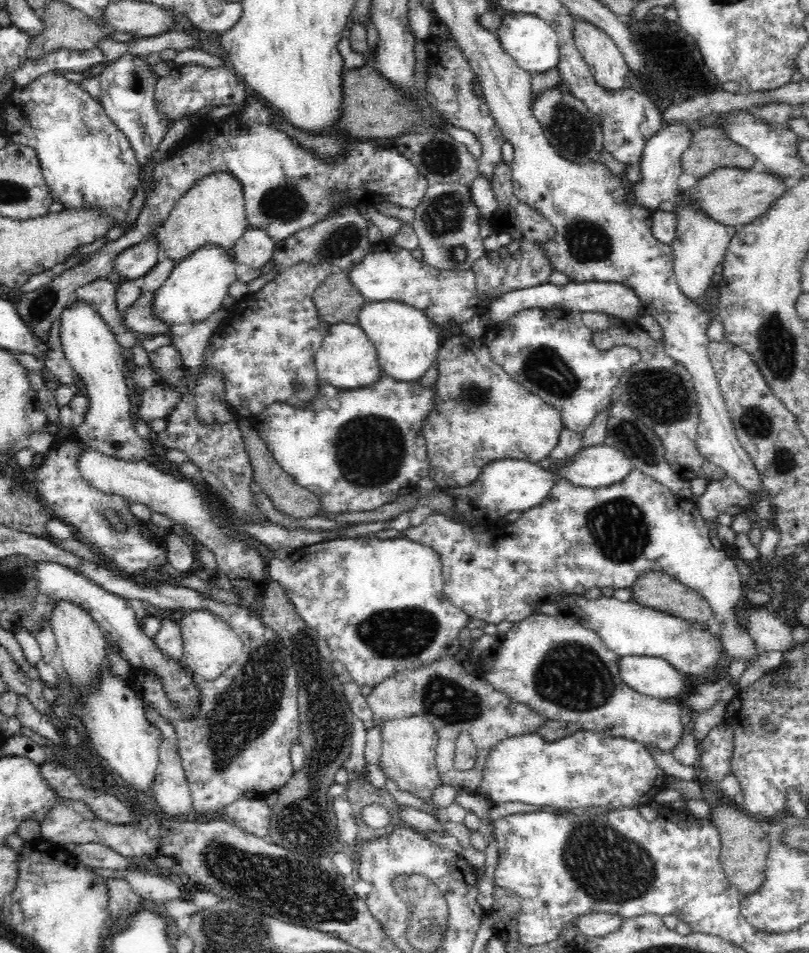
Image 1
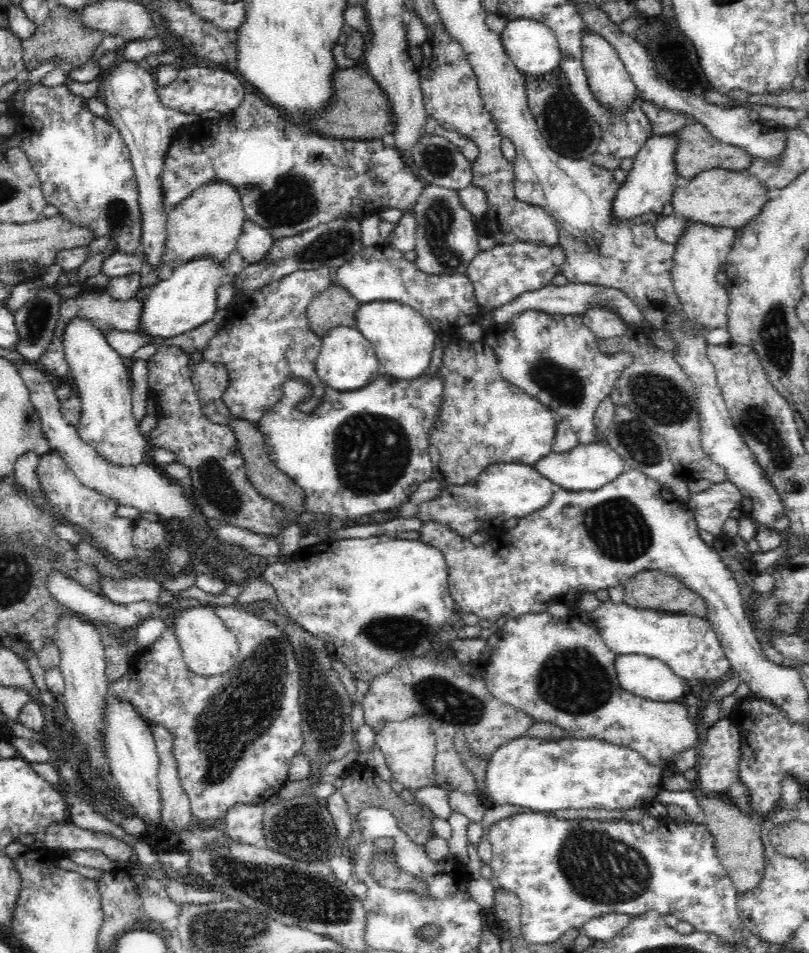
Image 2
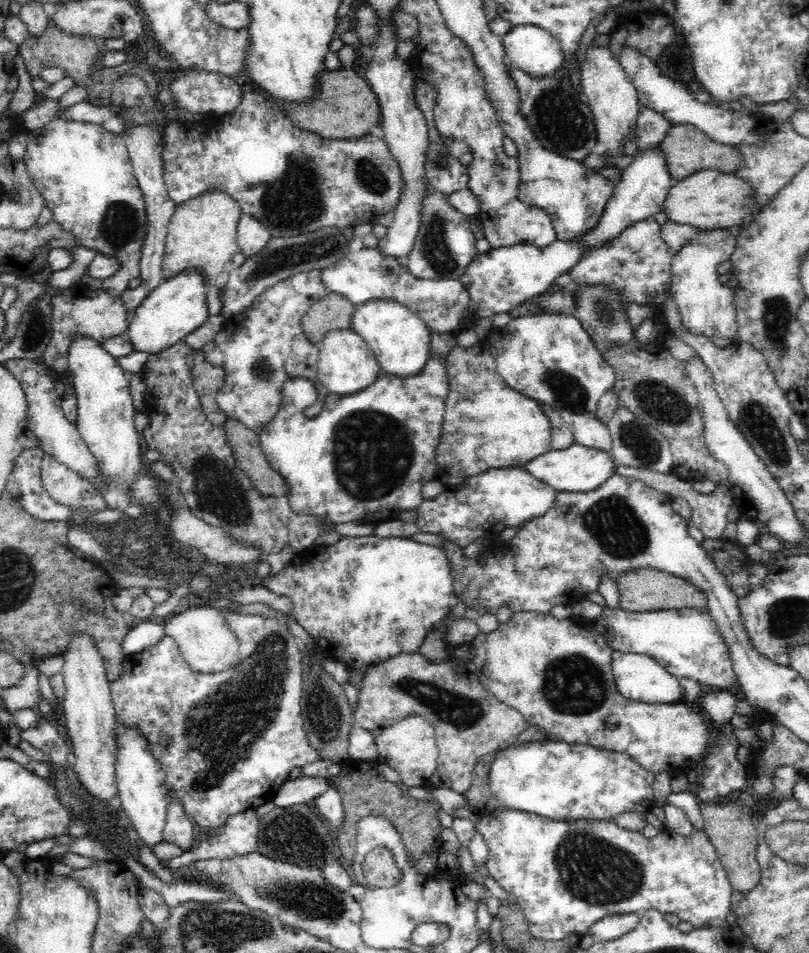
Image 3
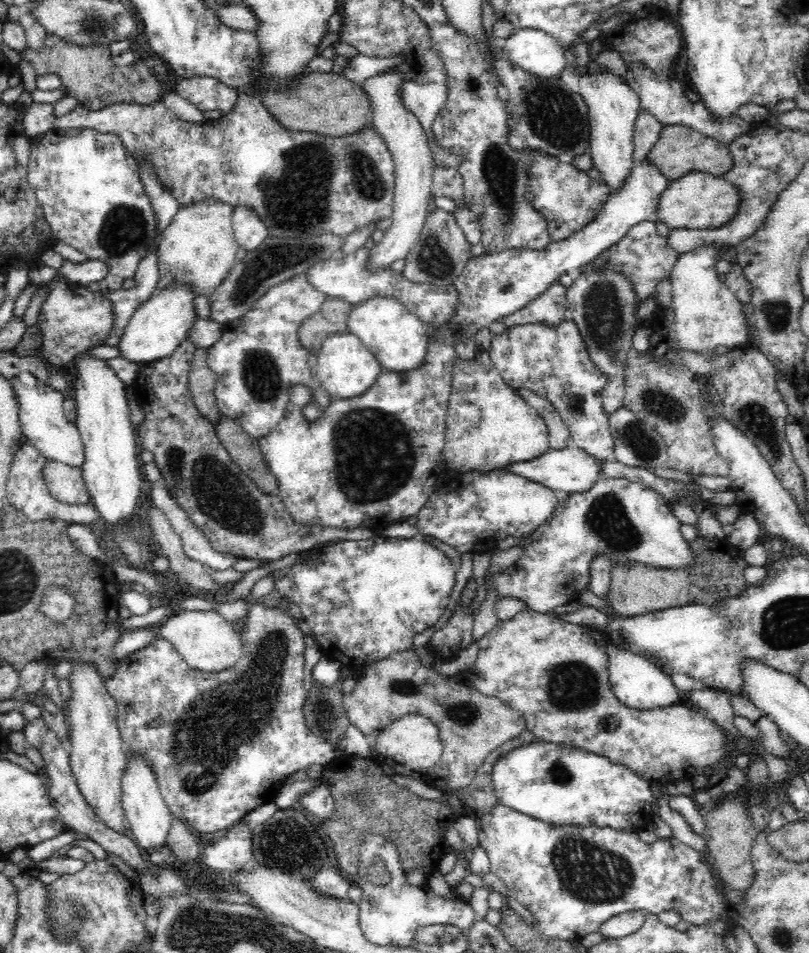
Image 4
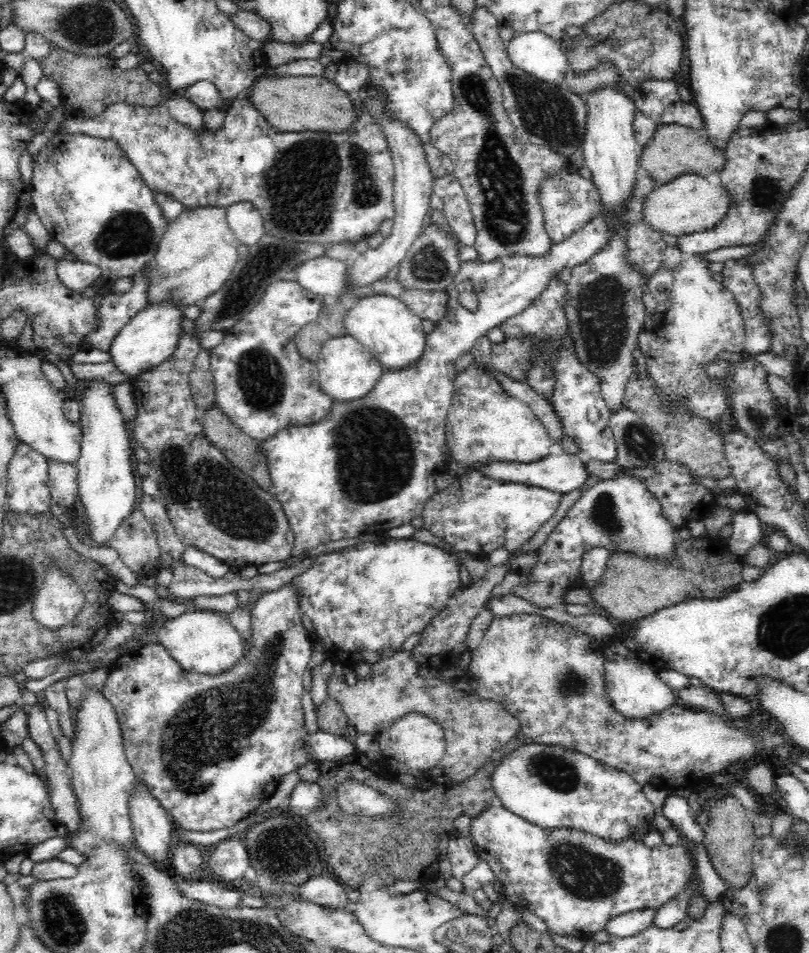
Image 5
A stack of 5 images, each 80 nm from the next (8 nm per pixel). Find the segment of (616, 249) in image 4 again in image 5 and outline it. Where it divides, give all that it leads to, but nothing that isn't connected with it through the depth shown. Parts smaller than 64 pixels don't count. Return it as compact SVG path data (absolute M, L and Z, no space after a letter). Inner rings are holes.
M642 221L630 228L626 243L624 258L632 266L640 266L646 276L652 276L662 266L675 268L684 258L677 246L666 244L660 233Z

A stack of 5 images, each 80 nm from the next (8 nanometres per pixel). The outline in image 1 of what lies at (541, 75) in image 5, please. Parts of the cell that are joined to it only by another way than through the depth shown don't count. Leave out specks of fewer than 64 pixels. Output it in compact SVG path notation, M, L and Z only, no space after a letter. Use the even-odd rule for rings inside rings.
M503 12L502 24L498 26L498 30L494 30L494 33L514 62L531 74L548 71L559 63L559 38L556 31L534 14Z

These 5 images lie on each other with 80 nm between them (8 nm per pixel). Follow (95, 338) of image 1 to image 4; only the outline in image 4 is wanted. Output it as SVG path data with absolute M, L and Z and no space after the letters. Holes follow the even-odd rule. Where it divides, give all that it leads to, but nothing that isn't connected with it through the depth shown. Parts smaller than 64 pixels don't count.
M84 358L76 360L76 426L82 437L85 462L81 466L86 490L91 504L99 514L99 530L120 522L135 514L140 505L142 474L138 466L136 426L132 426L129 414L128 393L125 386L104 360Z

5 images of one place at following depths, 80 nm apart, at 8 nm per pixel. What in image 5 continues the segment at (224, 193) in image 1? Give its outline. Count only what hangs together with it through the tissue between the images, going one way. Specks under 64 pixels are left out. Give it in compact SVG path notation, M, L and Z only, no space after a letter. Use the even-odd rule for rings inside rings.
M216 206L186 208L170 222L153 261L144 267L150 275L147 301L158 303L172 298L184 306L199 304L226 284L240 256L238 246L239 241L226 219L226 209Z

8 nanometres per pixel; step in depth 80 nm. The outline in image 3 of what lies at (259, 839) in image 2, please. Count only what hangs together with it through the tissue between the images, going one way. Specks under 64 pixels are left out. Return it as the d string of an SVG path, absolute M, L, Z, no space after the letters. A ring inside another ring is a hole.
M252 808L233 814L227 819L221 835L203 837L193 850L183 852L162 864L169 869L182 868L196 860L231 858L232 855L256 851L261 820L256 817L254 811Z

